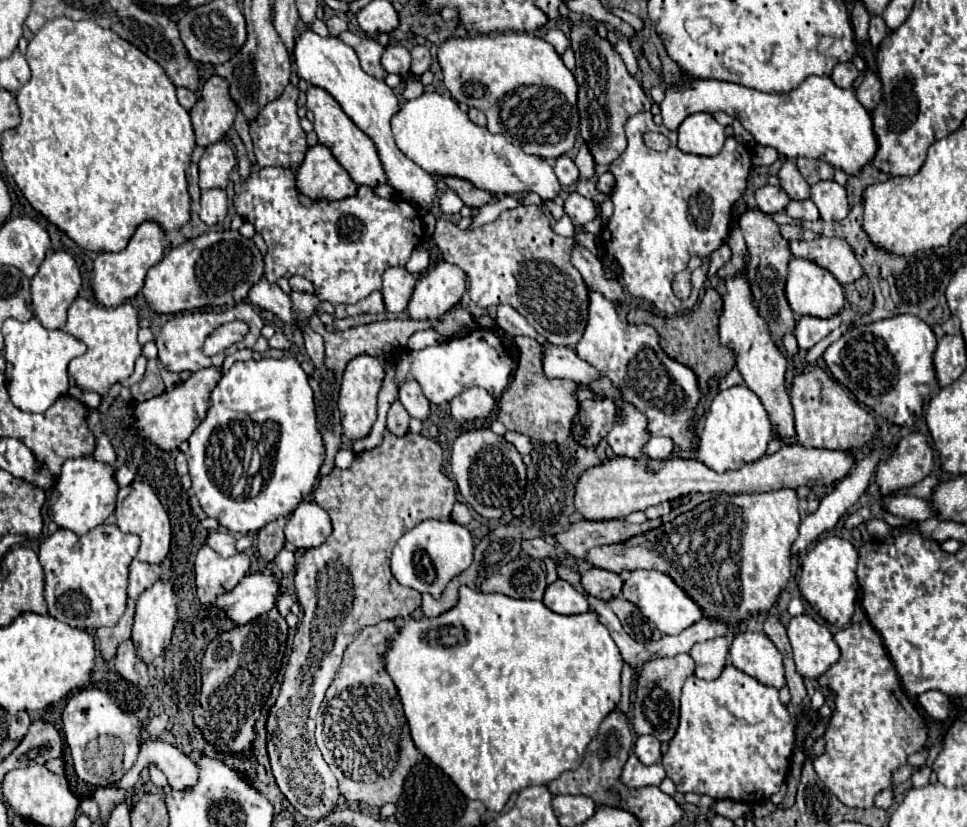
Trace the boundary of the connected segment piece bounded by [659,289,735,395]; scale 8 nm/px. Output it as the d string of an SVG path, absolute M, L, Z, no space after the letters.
M707 289L701 303L693 311L685 313L685 315L679 315L677 319L671 317L671 319L665 321L667 331L659 341L663 351L671 359L687 365L697 375L699 391L703 395L709 393L709 385L711 385L713 379L723 377L723 373L727 375L735 367L735 357L733 357L731 349L723 347L719 343L719 335L717 335L717 321L719 321L719 315L721 315L721 307L723 307L723 301L721 301L719 293L715 289Z

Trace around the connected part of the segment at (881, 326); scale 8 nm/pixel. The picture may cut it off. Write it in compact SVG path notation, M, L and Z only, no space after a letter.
M897 315L891 319L859 325L829 345L823 359L833 377L845 385L859 403L871 407L877 415L895 425L913 425L923 413L923 401L939 389L933 371L935 333L915 315Z

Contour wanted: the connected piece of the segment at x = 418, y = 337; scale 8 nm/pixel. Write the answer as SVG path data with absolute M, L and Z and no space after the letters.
M419 331L419 333L415 333L415 335L411 335L411 339L409 339L409 343L407 343L407 349L409 351L419 351L419 349L423 349L423 347L429 347L429 345L435 345L435 343L439 343L441 341L441 335L439 333L435 333L435 331Z

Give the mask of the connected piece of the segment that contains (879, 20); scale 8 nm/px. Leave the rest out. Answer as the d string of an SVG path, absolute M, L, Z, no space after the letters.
M873 15L871 21L869 21L869 41L871 41L871 45L877 47L877 45L883 41L883 37L885 37L887 33L889 33L889 29L887 29L883 17Z

